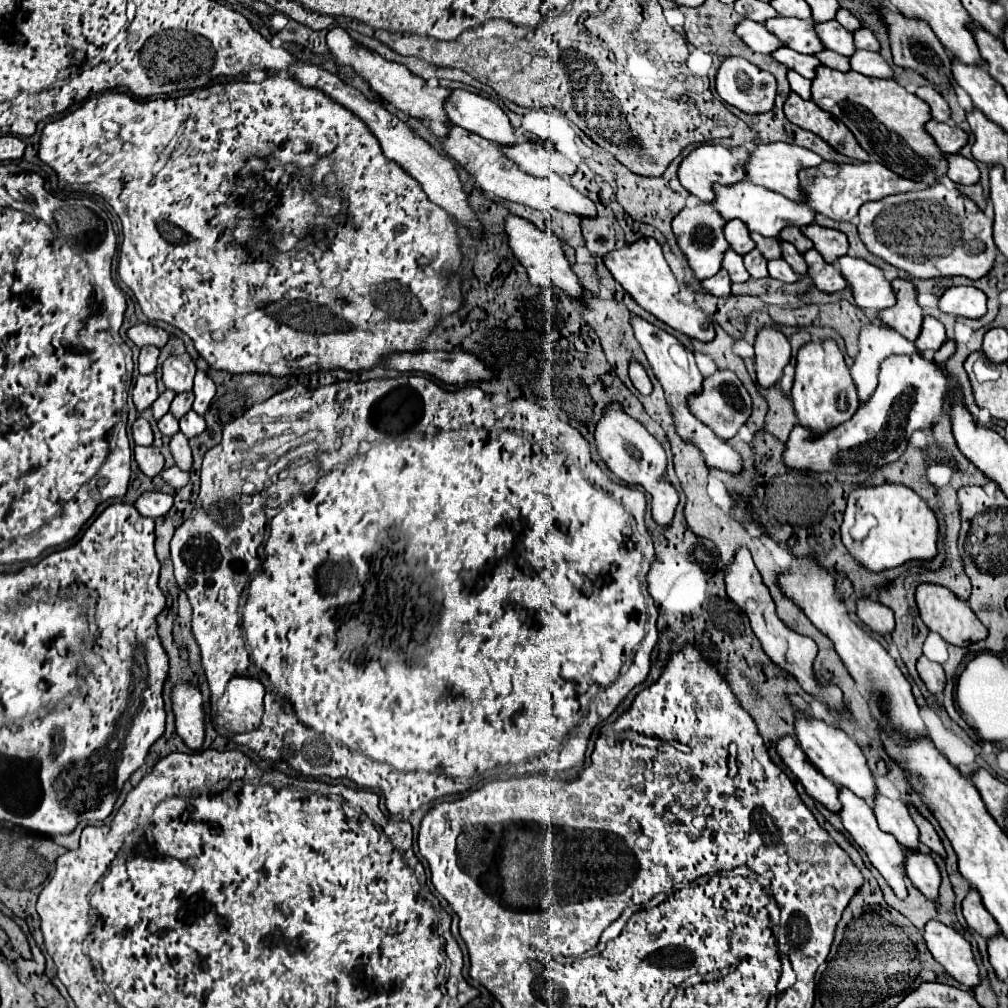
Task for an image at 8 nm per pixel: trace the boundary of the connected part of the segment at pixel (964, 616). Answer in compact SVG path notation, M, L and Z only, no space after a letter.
M922 583L922 585L918 585L918 589L916 589L916 603L918 603L920 617L926 623L926 627L930 631L936 631L946 643L962 645L964 647L964 645L970 645L970 643L976 643L976 641L984 639L986 633L988 633L986 627L972 613L972 609L968 607L968 603L962 601L962 599L958 599L946 587L940 587L936 583Z

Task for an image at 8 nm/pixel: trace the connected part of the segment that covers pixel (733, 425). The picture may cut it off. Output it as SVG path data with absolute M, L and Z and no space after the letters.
M718 369L714 375L704 377L702 393L698 393L698 397L690 397L690 411L694 413L694 417L698 417L704 425L708 425L720 439L734 437L738 427L746 423L750 409L752 409L750 395L744 389L742 381L732 371Z

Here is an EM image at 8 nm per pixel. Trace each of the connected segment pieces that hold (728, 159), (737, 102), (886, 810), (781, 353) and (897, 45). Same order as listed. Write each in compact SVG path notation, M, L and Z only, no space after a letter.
M700 145L678 165L678 179L684 189L708 203L714 199L712 183L738 183L744 179L744 169L730 155L730 149L722 145Z
M726 57L716 75L716 91L724 103L758 115L774 107L776 79L742 57Z
M878 793L878 797L874 797L872 809L874 809L874 815L878 819L878 825L884 831L892 833L900 845L904 845L906 849L920 847L918 827L914 825L904 801L892 801L892 799Z
M762 329L754 343L760 387L774 387L790 361L790 343L778 329Z
M882 9L882 17L886 19L886 25L888 25L894 63L902 69L912 69L912 71L920 73L936 89L950 89L952 83L954 83L954 79L952 79L952 59L946 53L946 49L940 45L938 37L932 33L932 29L924 21L908 19L902 13L890 11L890 9Z

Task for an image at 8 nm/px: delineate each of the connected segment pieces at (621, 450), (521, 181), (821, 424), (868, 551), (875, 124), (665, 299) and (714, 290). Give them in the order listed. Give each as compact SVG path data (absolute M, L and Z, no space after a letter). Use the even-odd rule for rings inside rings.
M608 401L602 417L596 425L594 433L596 449L600 459L608 465L608 469L620 477L626 483L642 485L652 495L652 517L658 525L668 525L674 517L674 509L678 505L678 493L672 487L672 483L666 481L666 453L662 445L646 431L646 427L640 421L634 421L634 417L626 415L622 405L618 401Z
M448 123L448 135L440 137L440 141L442 141L442 149L444 149L446 157L456 161L458 167L462 167L470 177L474 177L474 181L482 187L482 191L486 195L500 197L500 199L514 201L514 203L522 203L522 205L528 205L528 207L540 209L540 211L560 209L566 213L576 213L580 217L594 217L596 215L594 203L588 197L584 197L582 193L578 193L568 181L564 181L558 175L534 177L534 175L520 171L510 159L506 159L502 155L498 145L494 145L492 141L486 141L486 139L482 139L462 127L456 127L452 123Z
M822 341L822 343L806 343L796 357L796 379L792 387L792 403L798 417L798 423L806 427L808 431L822 435L844 421L848 421L860 401L856 397L856 387L850 377L848 365L844 363L844 355L840 353L838 345L834 341Z
M884 483L878 487L860 487L848 495L848 507L842 521L842 543L846 545L848 553L868 571L878 573L912 559L932 559L936 555L936 539L936 515L912 489L898 483ZM858 513L868 513L876 519L876 525L868 531L864 539L852 539L850 535Z
M820 65L812 81L812 99L820 109L840 119L874 161L890 167L894 173L926 185L932 185L936 177L946 173L944 153L924 129L924 123L930 121L930 107L896 81L862 77L862 73L854 71L842 73Z
M640 237L634 243L624 245L622 249L610 251L604 257L606 267L612 271L614 279L654 317L658 317L660 321L664 321L666 325L670 325L672 329L700 339L700 341L712 341L714 339L714 327L710 325L710 319L706 317L704 311L700 309L692 309L688 305L682 305L678 301L678 281L670 269L670 265L666 263L666 257L662 253L662 247L656 239L652 237Z
M720 269L714 277L708 277L702 281L702 289L716 297L728 297L730 295L730 277L724 269Z

